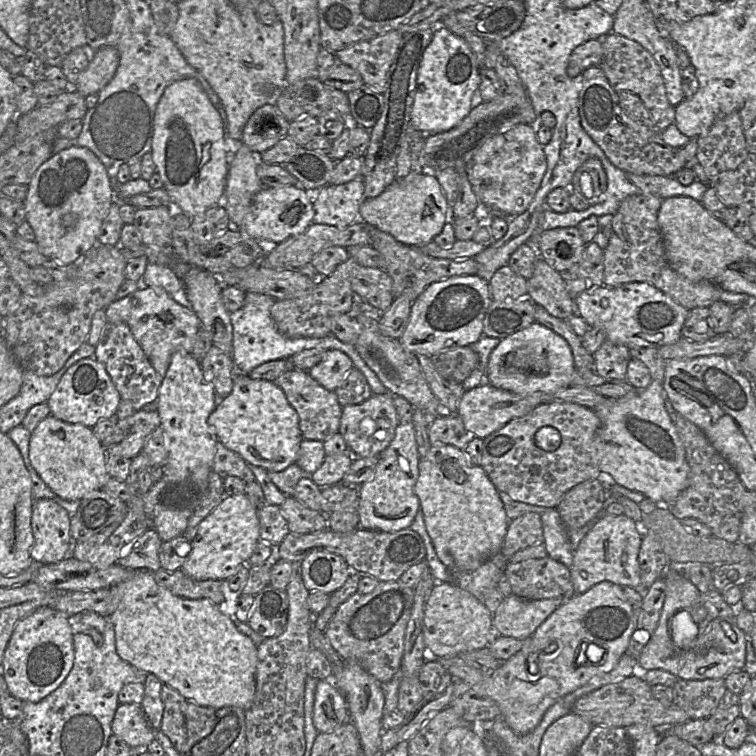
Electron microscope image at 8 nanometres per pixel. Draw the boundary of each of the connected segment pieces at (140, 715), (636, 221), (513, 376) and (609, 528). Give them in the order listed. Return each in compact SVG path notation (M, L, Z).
M119 704L112 721L112 733L121 737L131 748L147 747L156 738L156 731L151 727L141 704Z
M630 195L613 215L612 233L604 249L603 283L608 287L632 282L646 282L670 296L687 310L710 307L719 301L723 290L709 281L692 282L668 264L658 224L658 213L664 199L650 195Z
M534 322L506 338L490 354L486 382L492 386L528 395L537 391L548 394L568 388L574 379L575 365L568 342L553 330Z
M603 514L574 551L570 567L574 592L583 594L603 581L639 588L641 579L638 556L641 541L640 525L625 514L619 516Z

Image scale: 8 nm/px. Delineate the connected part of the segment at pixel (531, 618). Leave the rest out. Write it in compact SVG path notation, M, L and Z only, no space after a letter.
M511 594L493 615L495 635L525 640L564 602L562 597L528 600Z

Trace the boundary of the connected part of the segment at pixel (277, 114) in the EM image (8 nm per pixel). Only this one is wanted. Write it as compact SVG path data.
M265 104L247 121L239 143L260 155L288 135L289 123L274 104Z

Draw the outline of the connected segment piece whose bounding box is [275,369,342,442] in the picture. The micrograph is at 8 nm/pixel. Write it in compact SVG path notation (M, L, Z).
M298 369L283 373L275 380L275 384L284 391L290 405L297 411L304 439L325 442L339 432L342 406L335 391L327 390L307 371Z

